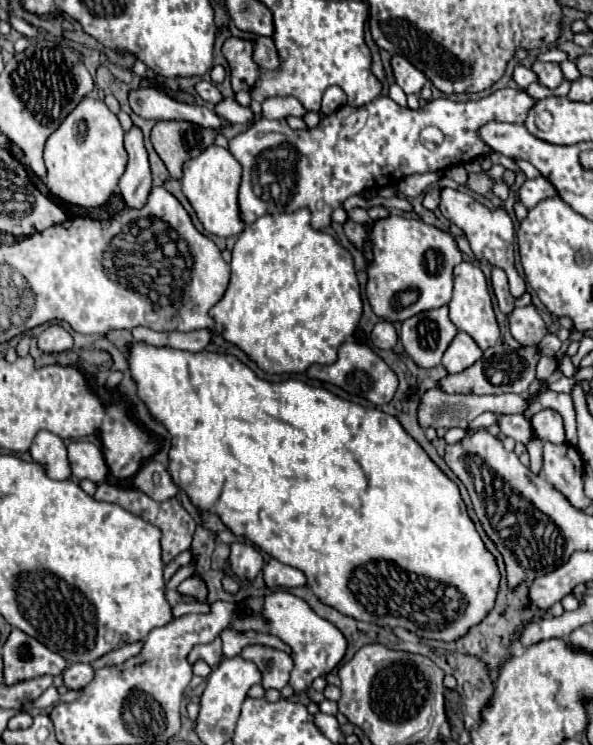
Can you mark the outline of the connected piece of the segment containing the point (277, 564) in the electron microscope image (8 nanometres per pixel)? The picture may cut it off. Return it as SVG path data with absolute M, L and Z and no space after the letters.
M271 559L265 567L263 567L263 579L265 579L265 585L269 589L273 587L301 587L305 585L305 575L303 571L291 567L291 565L285 565L277 559Z

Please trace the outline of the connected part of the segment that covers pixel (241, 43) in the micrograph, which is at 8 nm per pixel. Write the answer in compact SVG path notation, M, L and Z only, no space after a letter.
M231 37L223 45L223 55L231 67L231 85L233 91L249 91L257 81L259 67L253 63L253 43L245 39Z

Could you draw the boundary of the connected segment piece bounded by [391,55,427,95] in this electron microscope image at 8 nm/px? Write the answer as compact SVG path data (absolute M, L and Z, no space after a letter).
M393 55L391 59L391 67L393 67L393 75L395 75L395 81L401 85L401 89L409 95L409 93L419 93L421 87L425 85L427 77L415 67L411 65L407 59L399 57L399 55Z

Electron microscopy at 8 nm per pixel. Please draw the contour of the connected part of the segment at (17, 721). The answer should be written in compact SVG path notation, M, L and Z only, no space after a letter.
M17 713L17 715L13 715L13 717L9 719L7 729L27 729L29 723L33 723L33 719L31 719L29 713Z

